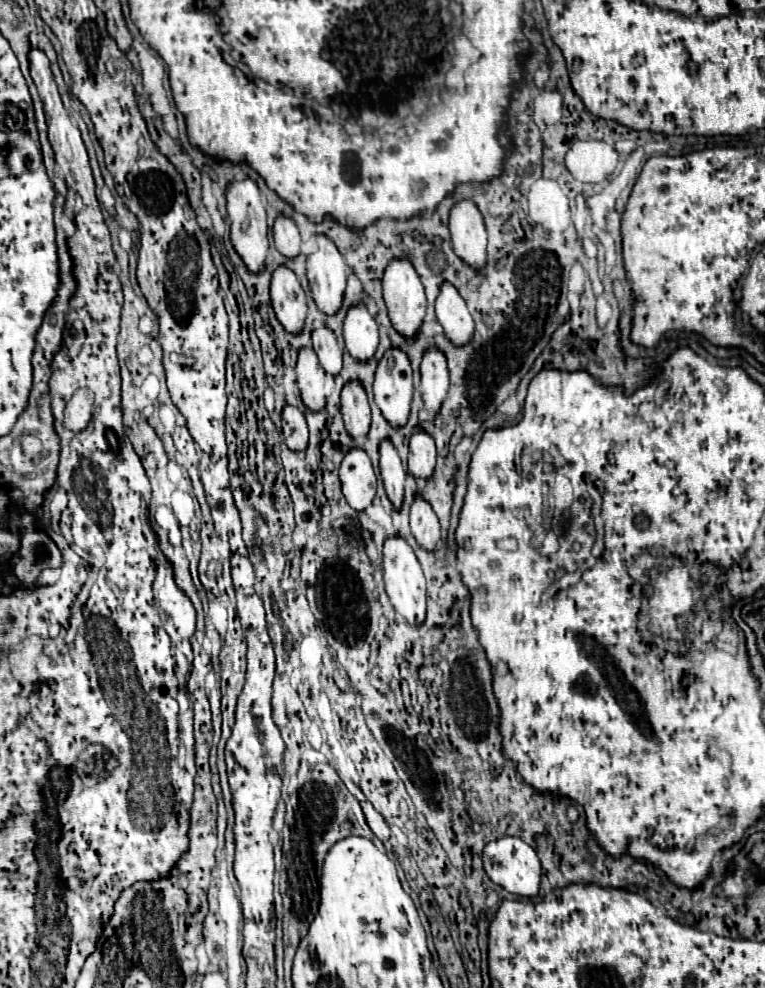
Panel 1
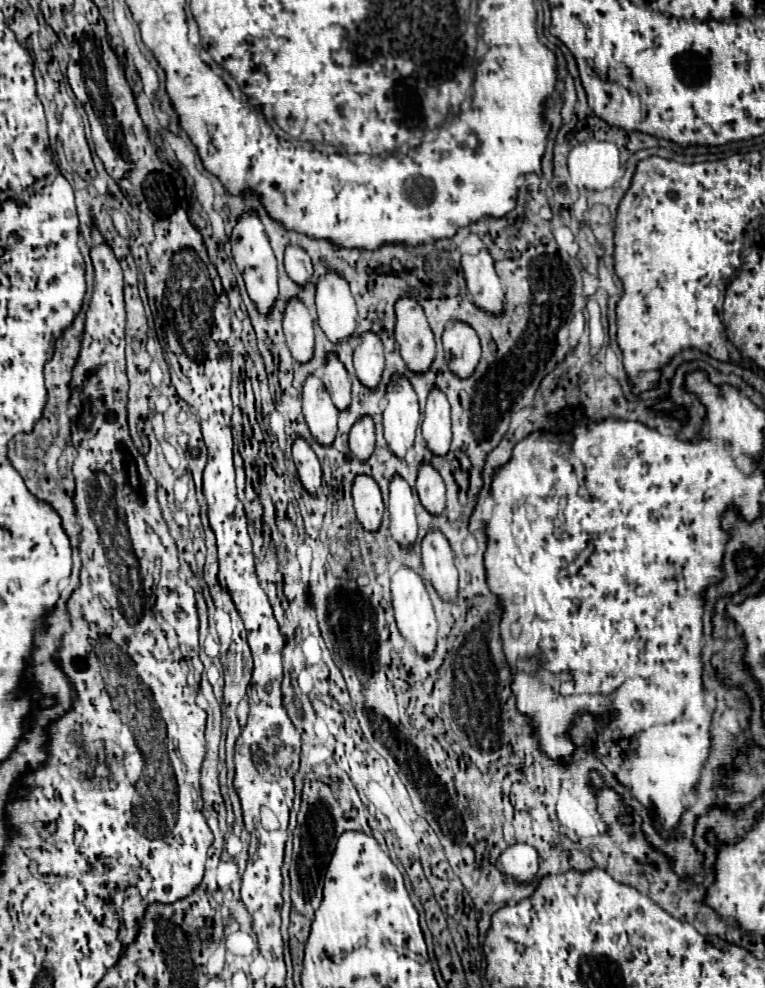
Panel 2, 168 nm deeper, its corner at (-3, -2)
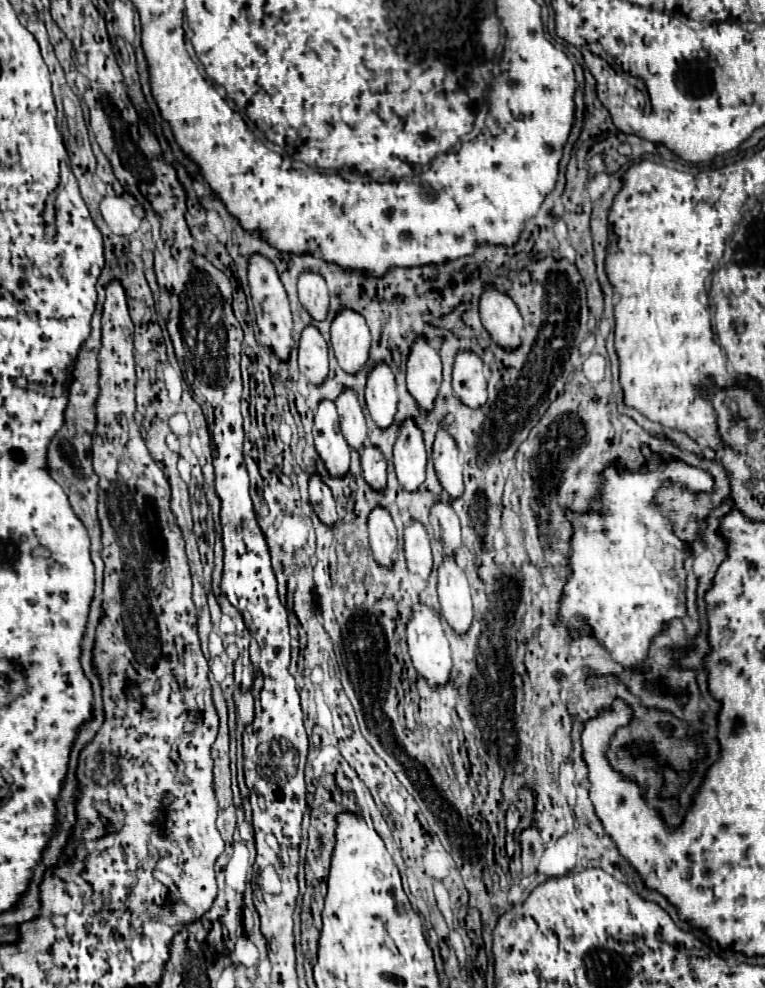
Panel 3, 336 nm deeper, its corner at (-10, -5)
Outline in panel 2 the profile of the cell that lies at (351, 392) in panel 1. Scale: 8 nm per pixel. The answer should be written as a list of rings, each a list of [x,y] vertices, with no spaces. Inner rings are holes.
[[[368,416],[358,420],[350,432],[350,452],[360,460],[366,462],[374,452],[374,424]]]

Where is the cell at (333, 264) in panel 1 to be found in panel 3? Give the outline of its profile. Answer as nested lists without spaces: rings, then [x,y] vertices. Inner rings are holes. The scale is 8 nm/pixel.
[[[349,307],[339,309],[331,323],[331,345],[339,365],[347,373],[357,373],[365,365],[371,345],[369,327],[363,315]]]

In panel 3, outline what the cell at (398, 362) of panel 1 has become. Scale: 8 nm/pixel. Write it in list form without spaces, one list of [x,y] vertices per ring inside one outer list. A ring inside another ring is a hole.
[[[405,419],[401,423],[393,447],[393,459],[395,459],[395,473],[399,483],[407,491],[415,491],[425,479],[425,459],[427,459],[423,433],[419,431],[415,419]]]

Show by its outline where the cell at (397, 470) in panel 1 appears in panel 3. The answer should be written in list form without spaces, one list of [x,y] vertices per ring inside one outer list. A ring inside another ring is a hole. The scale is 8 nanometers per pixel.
[[[411,521],[405,527],[403,551],[405,551],[409,571],[419,575],[421,579],[427,579],[433,567],[433,559],[431,559],[431,543],[429,543],[423,523]]]

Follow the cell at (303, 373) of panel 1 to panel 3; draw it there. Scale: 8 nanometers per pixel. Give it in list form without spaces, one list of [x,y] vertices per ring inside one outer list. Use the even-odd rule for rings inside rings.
[[[321,399],[315,411],[315,447],[319,457],[325,461],[327,471],[333,477],[341,477],[349,469],[349,451],[343,433],[339,431],[339,417],[335,411],[335,403],[331,399]]]

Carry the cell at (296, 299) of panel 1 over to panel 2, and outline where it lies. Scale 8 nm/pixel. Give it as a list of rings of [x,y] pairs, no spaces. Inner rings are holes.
[[[290,300],[284,312],[284,336],[292,358],[300,364],[312,360],[314,354],[314,320],[300,300]]]

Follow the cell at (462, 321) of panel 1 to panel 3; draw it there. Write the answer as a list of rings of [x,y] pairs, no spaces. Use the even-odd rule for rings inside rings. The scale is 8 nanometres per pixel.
[[[459,351],[453,365],[453,391],[469,407],[481,407],[487,401],[487,379],[483,361],[473,351]]]

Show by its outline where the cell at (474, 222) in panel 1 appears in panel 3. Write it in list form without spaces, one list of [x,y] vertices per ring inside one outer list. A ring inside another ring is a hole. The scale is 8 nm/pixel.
[[[487,285],[481,293],[479,313],[485,329],[497,345],[515,349],[521,343],[523,319],[509,295],[503,295],[495,285]]]

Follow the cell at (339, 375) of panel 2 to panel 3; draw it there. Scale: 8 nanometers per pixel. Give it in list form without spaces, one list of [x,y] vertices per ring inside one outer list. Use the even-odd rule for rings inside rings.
[[[345,389],[337,399],[335,399],[335,405],[337,405],[337,413],[339,413],[339,419],[341,419],[341,431],[343,431],[343,437],[347,439],[347,443],[361,451],[367,443],[367,427],[365,427],[365,417],[363,417],[363,409],[357,401],[357,395],[355,391],[351,389]]]

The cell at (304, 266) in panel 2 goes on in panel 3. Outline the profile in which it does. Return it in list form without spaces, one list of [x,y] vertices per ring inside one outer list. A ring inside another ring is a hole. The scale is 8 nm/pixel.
[[[303,271],[297,287],[299,287],[299,301],[311,313],[311,317],[317,321],[325,319],[327,305],[329,305],[325,279],[315,271]]]

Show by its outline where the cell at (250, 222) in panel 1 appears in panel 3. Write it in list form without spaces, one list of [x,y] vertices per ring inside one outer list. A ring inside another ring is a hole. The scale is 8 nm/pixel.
[[[259,253],[251,255],[251,259],[249,259],[249,287],[251,287],[251,297],[253,297],[253,305],[255,305],[255,313],[257,313],[257,325],[259,325],[261,333],[271,339],[271,347],[277,353],[277,357],[287,359],[289,351],[295,343],[291,337],[293,321],[291,321],[289,299],[287,299],[287,293],[283,291],[283,283],[279,279],[279,273],[275,271],[275,265],[265,255],[259,255]]]

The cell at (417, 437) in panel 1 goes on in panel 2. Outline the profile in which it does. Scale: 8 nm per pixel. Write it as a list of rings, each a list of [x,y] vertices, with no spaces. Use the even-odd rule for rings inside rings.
[[[424,464],[424,468],[420,468],[418,480],[416,480],[416,490],[418,490],[422,506],[432,516],[440,516],[444,512],[444,508],[446,508],[444,482],[442,482],[440,474],[430,464]]]

